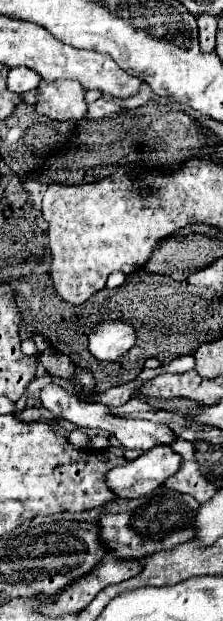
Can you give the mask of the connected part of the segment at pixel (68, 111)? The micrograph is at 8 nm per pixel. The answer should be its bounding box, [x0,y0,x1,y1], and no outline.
[36,81,86,121]

